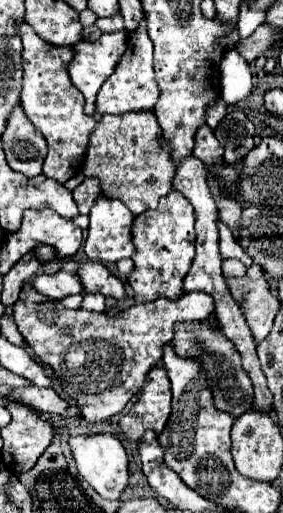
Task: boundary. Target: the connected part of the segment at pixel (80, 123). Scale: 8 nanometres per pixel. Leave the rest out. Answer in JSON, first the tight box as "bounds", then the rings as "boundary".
{"bounds":[19,26,95,184],"boundary":[[[21,26],[19,36],[23,40],[23,88],[21,88],[21,106],[27,112],[35,128],[45,136],[49,144],[49,154],[43,162],[43,174],[47,178],[65,184],[71,176],[79,174],[83,168],[89,134],[95,128],[95,118],[87,116],[83,106],[85,98],[71,84],[69,78],[69,60],[73,60],[71,46],[53,46],[41,40],[31,26]]]}

